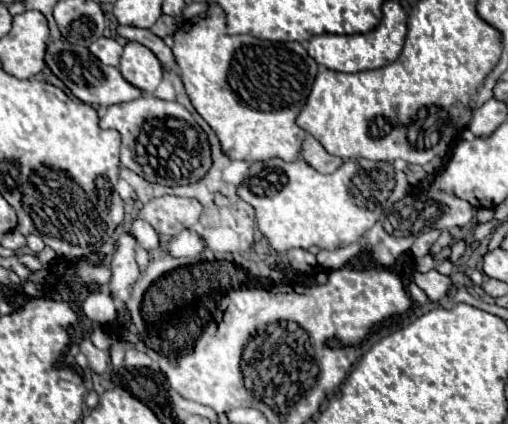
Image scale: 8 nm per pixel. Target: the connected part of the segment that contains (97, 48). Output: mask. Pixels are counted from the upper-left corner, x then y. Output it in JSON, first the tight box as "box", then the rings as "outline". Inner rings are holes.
{"box":[89,38,123,66],"outline":[[[99,38],[89,46],[89,50],[103,64],[109,64],[109,66],[119,66],[119,58],[121,58],[121,52],[123,52],[123,48],[113,38]]]}

